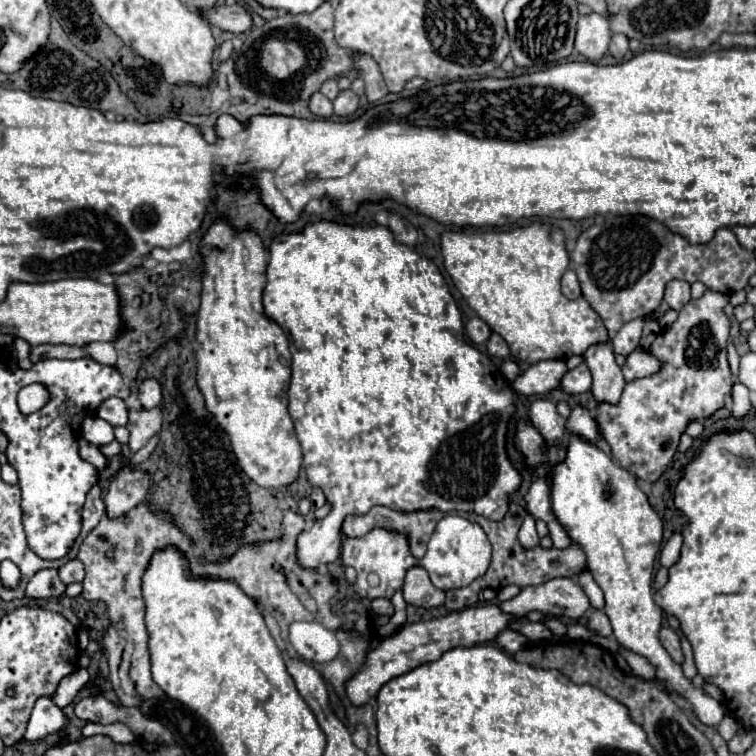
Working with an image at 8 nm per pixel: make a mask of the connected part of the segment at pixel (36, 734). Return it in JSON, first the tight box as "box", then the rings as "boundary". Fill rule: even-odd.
{"box":[25,697,69,741],"boundary":[[[43,697],[37,701],[33,707],[27,731],[25,731],[25,741],[41,741],[51,733],[57,733],[69,725],[69,717],[61,707],[57,707],[51,699]]]}

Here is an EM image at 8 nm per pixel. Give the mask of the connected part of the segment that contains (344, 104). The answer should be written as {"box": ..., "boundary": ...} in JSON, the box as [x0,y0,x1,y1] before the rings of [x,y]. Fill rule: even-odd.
{"box":[333,91,359,115],"boundary":[[[341,91],[333,101],[335,115],[353,115],[357,111],[357,105],[359,105],[359,99],[353,91]]]}

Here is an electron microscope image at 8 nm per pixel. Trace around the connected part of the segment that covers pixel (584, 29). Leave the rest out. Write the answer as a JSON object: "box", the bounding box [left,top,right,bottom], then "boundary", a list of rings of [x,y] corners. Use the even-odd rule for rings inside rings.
{"box":[575,13,611,63],"boundary":[[[591,13],[579,19],[577,25],[577,37],[575,37],[575,49],[591,63],[597,63],[609,49],[611,31],[609,23],[603,15]]]}

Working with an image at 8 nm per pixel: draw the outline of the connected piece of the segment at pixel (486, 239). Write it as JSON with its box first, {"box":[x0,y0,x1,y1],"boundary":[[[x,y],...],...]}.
{"box":[441,223,607,363],"boundary":[[[531,223],[513,231],[485,231],[485,233],[441,233],[441,253],[445,259],[445,271],[453,279],[453,285],[461,291],[467,305],[499,333],[511,349],[515,361],[537,363],[541,359],[569,359],[583,355],[591,345],[607,343],[607,329],[601,317],[589,303],[569,301],[561,293],[561,277],[569,267],[569,253],[565,249],[563,231],[549,223]]]}

